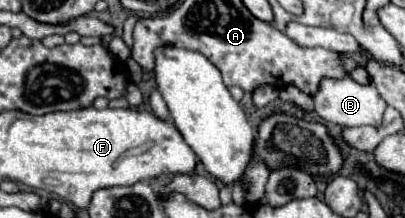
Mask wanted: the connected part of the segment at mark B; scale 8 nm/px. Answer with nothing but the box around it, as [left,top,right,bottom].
[313,78,387,126]

